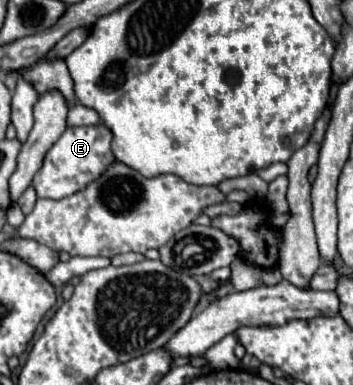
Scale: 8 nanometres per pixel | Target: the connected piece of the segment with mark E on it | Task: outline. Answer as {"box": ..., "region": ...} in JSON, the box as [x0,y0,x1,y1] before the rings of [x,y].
{"box":[33,125,115,199],"region":[[[105,125],[91,127],[67,127],[65,133],[57,139],[57,143],[47,151],[43,167],[33,179],[33,189],[37,197],[47,199],[63,199],[79,189],[85,189],[91,181],[101,177],[109,163],[115,161],[111,151],[111,131]]]}

